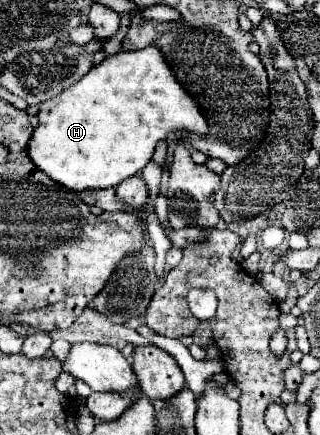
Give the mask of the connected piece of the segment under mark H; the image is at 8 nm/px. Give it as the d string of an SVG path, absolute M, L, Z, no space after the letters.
M145 47L141 51L117 53L95 65L81 81L61 91L61 95L45 101L37 113L37 127L29 139L27 155L35 167L55 183L69 191L87 189L109 189L125 181L127 177L139 175L141 169L151 161L155 145L167 137L169 131L195 131L205 133L209 127L201 115L193 97L179 85L171 67L165 63L157 47Z

